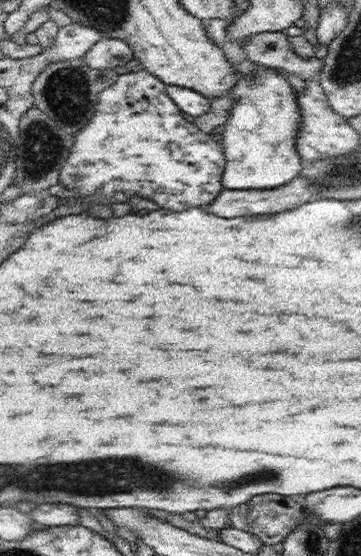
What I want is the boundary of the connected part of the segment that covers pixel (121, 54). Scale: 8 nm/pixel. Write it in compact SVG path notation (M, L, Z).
M100 36L98 42L84 55L91 69L107 70L123 66L134 58L133 50L120 39Z

